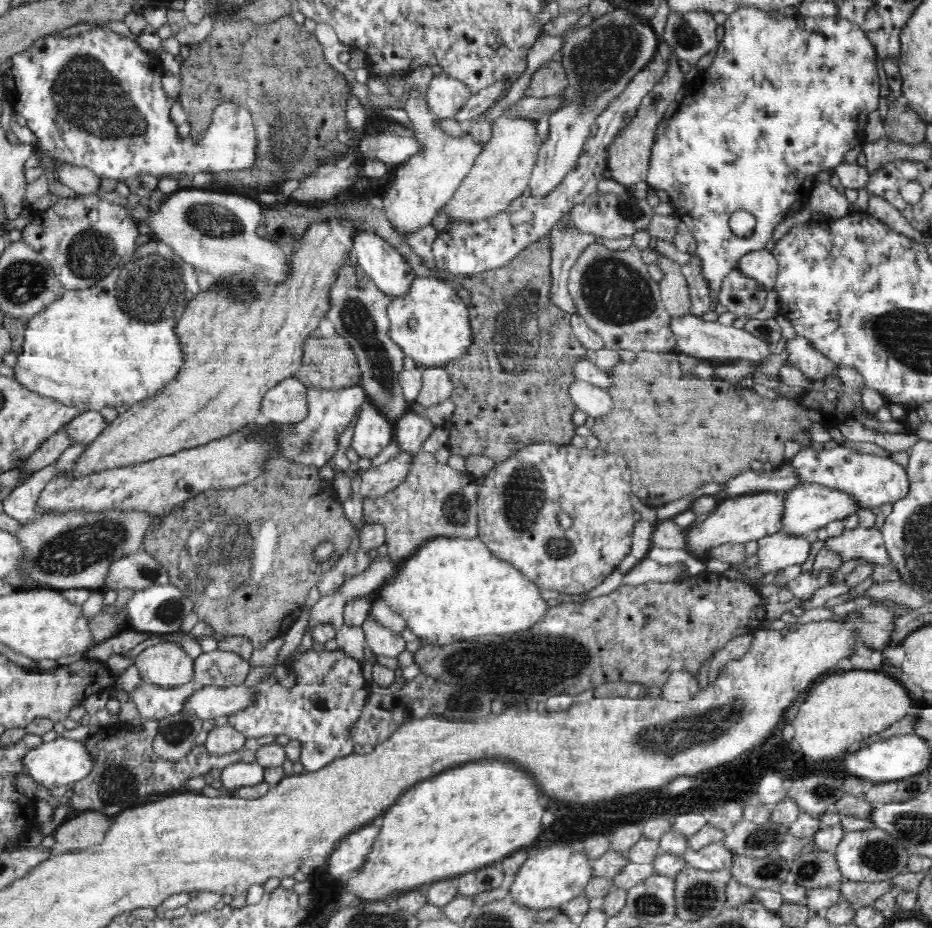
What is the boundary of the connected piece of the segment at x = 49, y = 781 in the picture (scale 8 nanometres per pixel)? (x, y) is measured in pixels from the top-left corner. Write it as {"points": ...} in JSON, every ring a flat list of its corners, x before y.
{"points":[[56,737,50,742,43,742,37,748,28,750,20,758,24,773,40,788,72,787,78,780,86,778,92,770,92,759,86,753,84,743,70,738]]}

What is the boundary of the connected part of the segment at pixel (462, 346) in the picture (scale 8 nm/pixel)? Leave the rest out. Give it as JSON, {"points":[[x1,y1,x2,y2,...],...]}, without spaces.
{"points":[[416,278,406,297,391,300,391,338,421,368,442,367,462,357,473,344,471,310,455,285,438,278]]}

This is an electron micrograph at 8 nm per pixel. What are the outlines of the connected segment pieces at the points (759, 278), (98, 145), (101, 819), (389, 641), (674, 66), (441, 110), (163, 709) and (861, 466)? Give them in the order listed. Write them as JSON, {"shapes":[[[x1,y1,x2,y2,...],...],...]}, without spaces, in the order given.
{"shapes":[[[765,248,752,251,739,258,736,269,743,276,750,278,766,292,775,289,778,275,778,263,771,251]],[[96,28,94,30,88,30,88,32,84,32,84,34,68,38,56,37,50,34,43,37,37,44,28,45,24,50,17,52,12,56,11,71,5,82,7,99,13,110,20,114,22,118,26,118,28,128,34,132,38,143,44,148,44,154,42,154,42,158,39,159,38,166,34,167,33,170,25,170,25,180,27,182,33,181,42,173,47,174,50,172,48,168,52,168,55,173,55,168,53,168,53,164,51,164,54,159,56,159,56,161,66,161,74,165,88,167,101,179,109,178,118,182,124,182,128,177,142,173,150,174,157,178,165,178,170,176,170,174,186,174,194,176,194,174,201,172,244,170,254,165,256,156,256,135,252,115,251,112,248,111,248,108,244,107,244,105,236,104,235,101,223,101,213,110,213,119,211,120,210,128,207,130,202,140,194,141,191,137,179,138,176,130,177,126,169,117,169,112,173,105,173,98,164,91,162,86,160,86,160,78,163,77,163,74,164,69,157,54,144,51,139,45,136,46,132,40,128,40,126,36,116,34,109,28]],[[81,811,72,820,58,825,52,832,54,845,49,848,51,855,74,853,101,843,106,830,110,828,108,816,98,811]],[[370,608,361,624,361,631,364,633,365,644,374,654,398,658,400,667,404,670,414,662,414,652,406,649,404,638,393,630,386,628,380,623,380,619,374,615]],[[675,57,666,75,654,85,654,88,642,97,635,116,632,117,621,129,617,130,615,137,608,143,607,149,607,177,620,182,629,189,633,189,638,182,647,182,652,158,652,146,661,134,664,114,668,106,674,102,676,94,686,84,684,73]],[[441,73,430,81,426,93,427,108,439,119,455,118,457,112,472,98,466,83]],[[140,681,129,693,130,702,136,705,142,719,160,720,179,712,184,699,194,690,200,688,193,681,164,687,148,681]],[[813,445,803,447,796,455,785,461,795,472,795,480,800,485,818,484,831,490,843,492,857,504,858,509,870,508,877,511,882,504,895,503,908,492,908,479,905,469,893,461,876,454,858,452,846,446,820,448]]]}

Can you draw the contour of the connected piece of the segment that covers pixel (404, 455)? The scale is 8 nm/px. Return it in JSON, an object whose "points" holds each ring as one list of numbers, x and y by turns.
{"points":[[402,449,386,462,371,465,366,471,360,472,362,480,360,480,359,493,361,496,380,496,393,489,408,476,412,464,416,462,416,456,416,453]]}

